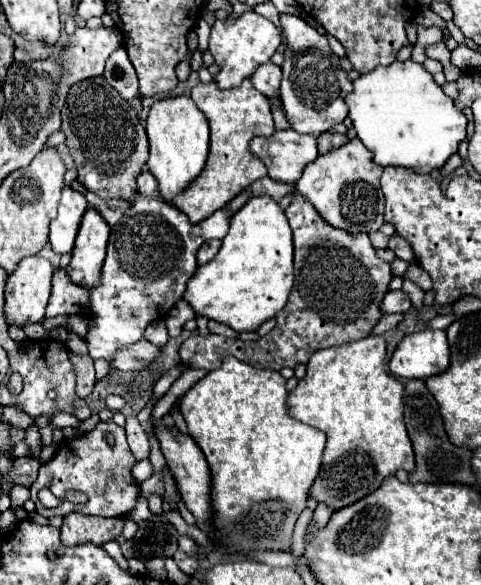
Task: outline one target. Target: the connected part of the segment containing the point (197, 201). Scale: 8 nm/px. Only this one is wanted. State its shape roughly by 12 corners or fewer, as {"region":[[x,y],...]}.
{"region":[[250,79],[192,99],[210,123],[210,153],[176,199],[200,223],[266,175],[248,149],[272,135],[268,99]]}

